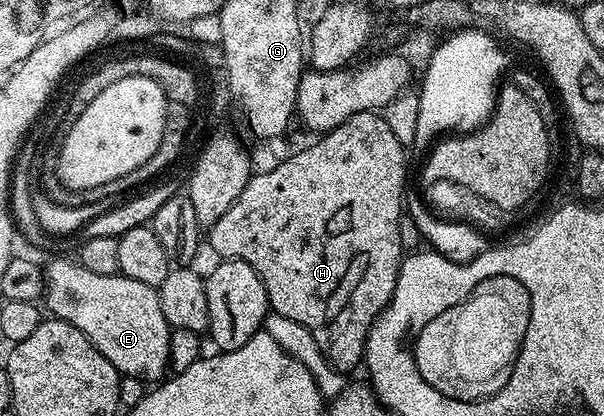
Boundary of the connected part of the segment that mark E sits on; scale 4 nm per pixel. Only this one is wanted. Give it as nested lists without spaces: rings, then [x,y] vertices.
[[[55,260],[51,265],[46,265],[45,268],[45,301],[46,300],[48,308],[46,308],[46,311],[50,313],[54,319],[67,320],[73,326],[77,326],[77,330],[81,330],[81,334],[85,334],[85,338],[89,338],[89,342],[93,342],[97,346],[97,350],[101,350],[101,354],[105,354],[105,358],[109,358],[109,362],[113,362],[113,366],[123,376],[136,376],[136,378],[144,382],[159,382],[164,379],[165,373],[169,368],[169,346],[171,345],[172,329],[167,323],[165,314],[161,314],[161,302],[159,301],[159,293],[156,289],[145,286],[145,282],[133,282],[133,278],[122,274],[102,276],[101,274],[93,274],[93,270],[85,270],[77,262],[71,261],[70,264],[67,260]]]

